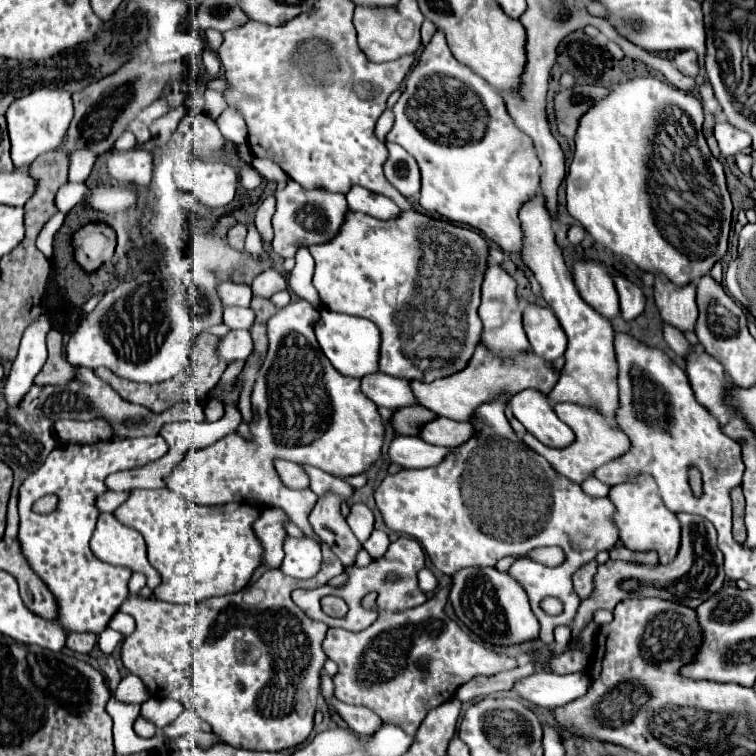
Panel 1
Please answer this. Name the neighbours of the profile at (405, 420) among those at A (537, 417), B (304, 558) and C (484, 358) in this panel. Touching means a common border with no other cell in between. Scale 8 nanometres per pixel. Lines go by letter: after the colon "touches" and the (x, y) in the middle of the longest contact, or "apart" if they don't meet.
A: apart
B: apart
C: touches (426, 408)

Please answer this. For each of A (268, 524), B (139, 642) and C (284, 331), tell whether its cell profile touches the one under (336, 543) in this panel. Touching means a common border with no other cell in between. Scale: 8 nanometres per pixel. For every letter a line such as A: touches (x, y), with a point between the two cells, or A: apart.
A: apart
B: touches (333, 552)
C: touches (310, 523)

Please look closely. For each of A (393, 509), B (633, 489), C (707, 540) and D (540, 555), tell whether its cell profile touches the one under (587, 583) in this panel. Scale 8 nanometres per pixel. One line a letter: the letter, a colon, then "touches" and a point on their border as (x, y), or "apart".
A: touches (572, 581)
B: apart
C: touches (594, 585)
D: apart

